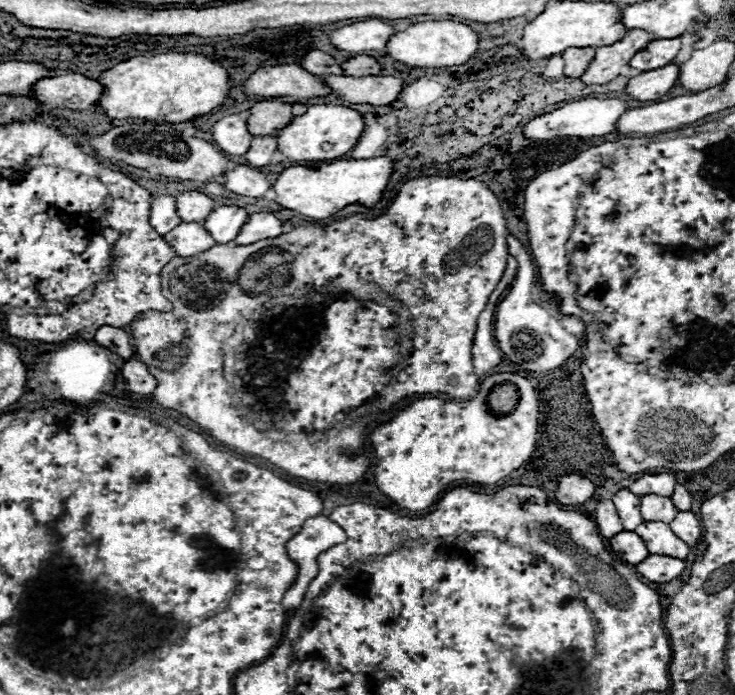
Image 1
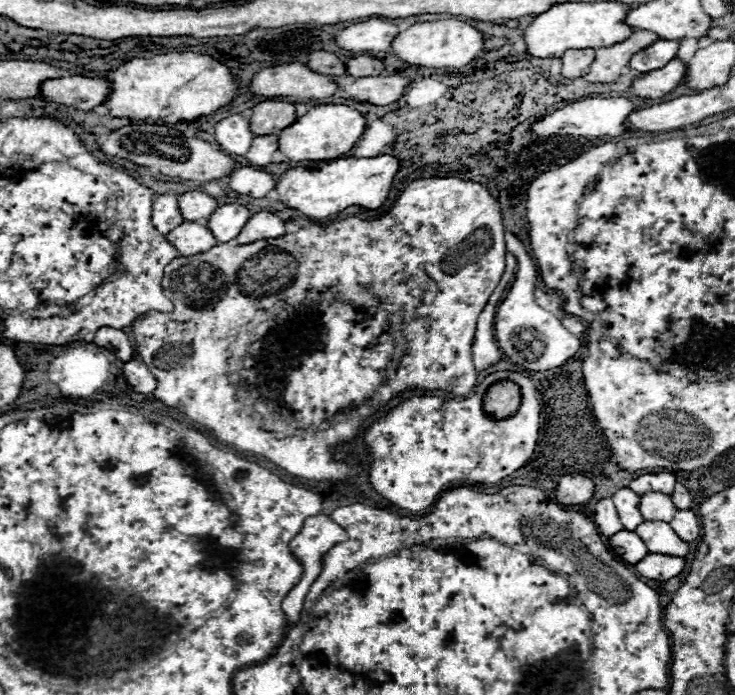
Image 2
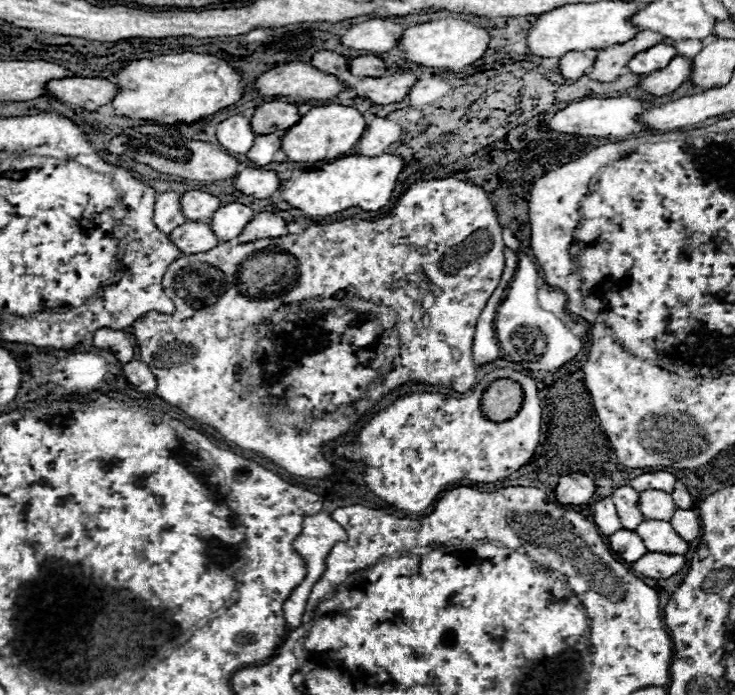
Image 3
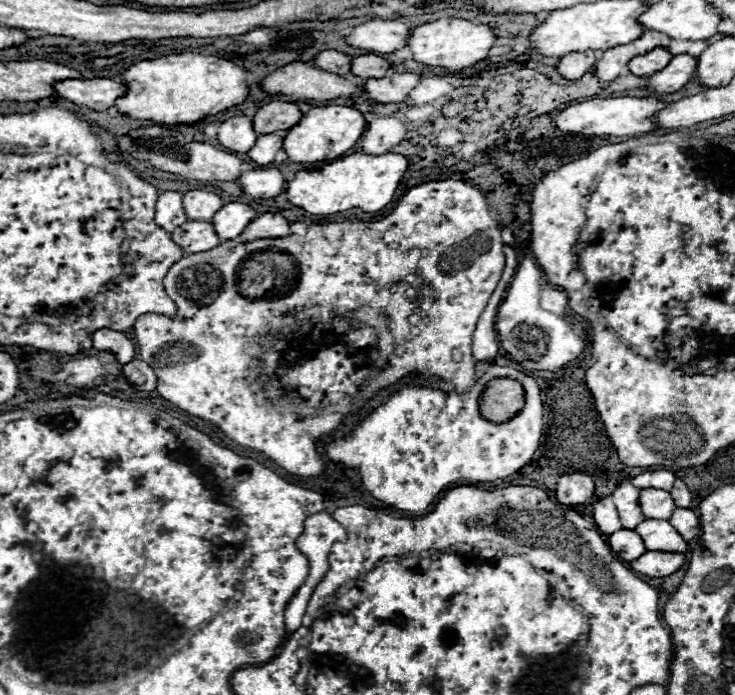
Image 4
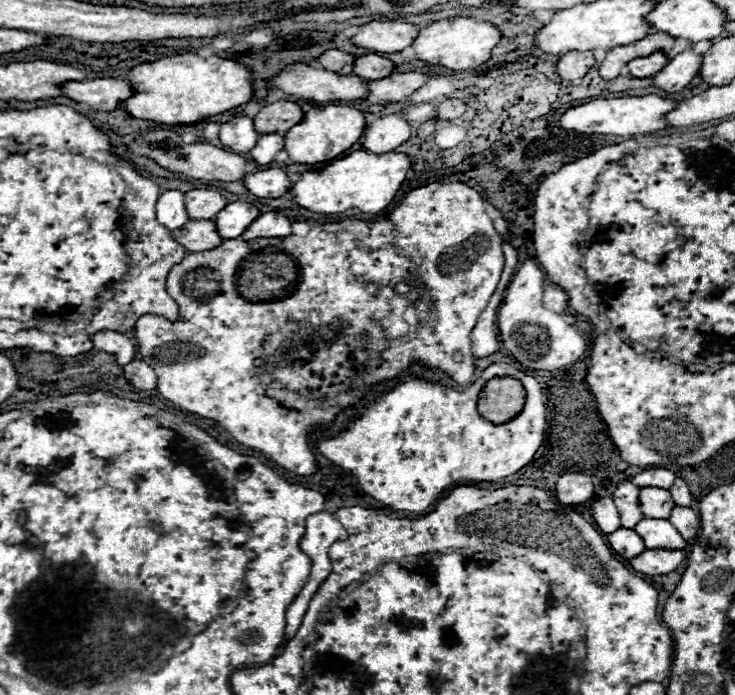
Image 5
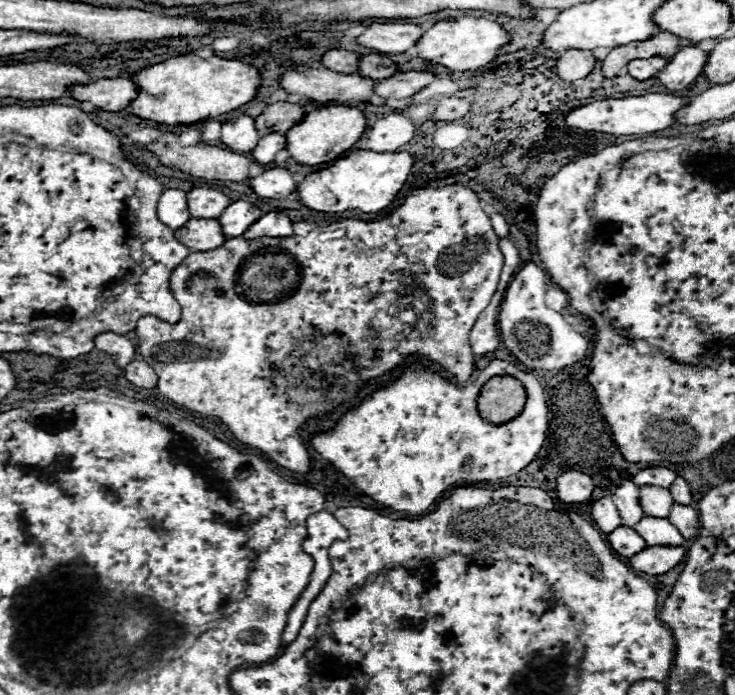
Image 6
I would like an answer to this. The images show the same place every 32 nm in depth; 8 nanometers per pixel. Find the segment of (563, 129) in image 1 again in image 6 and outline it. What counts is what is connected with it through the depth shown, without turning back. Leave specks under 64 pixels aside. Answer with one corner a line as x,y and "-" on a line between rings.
646,94
632,98
610,98
592,102
580,108
570,110
564,116
564,124
572,128
580,128
586,132
610,132
610,134
648,134
656,130
664,130
672,126
672,114
684,106
688,98
676,98
672,94

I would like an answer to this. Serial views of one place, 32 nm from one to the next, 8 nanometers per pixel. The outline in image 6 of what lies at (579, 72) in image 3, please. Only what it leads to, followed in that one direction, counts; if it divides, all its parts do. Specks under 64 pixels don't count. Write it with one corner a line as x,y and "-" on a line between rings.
566,50
560,54
556,62
556,70
562,80
580,80
590,74
594,64
596,58
592,50

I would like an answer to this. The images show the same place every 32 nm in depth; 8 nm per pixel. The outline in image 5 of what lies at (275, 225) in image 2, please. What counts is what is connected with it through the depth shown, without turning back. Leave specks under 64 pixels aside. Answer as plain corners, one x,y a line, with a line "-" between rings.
266,212
258,216
248,228
246,234
242,234
242,240
254,240
254,238
282,238
290,236
290,220
278,212

